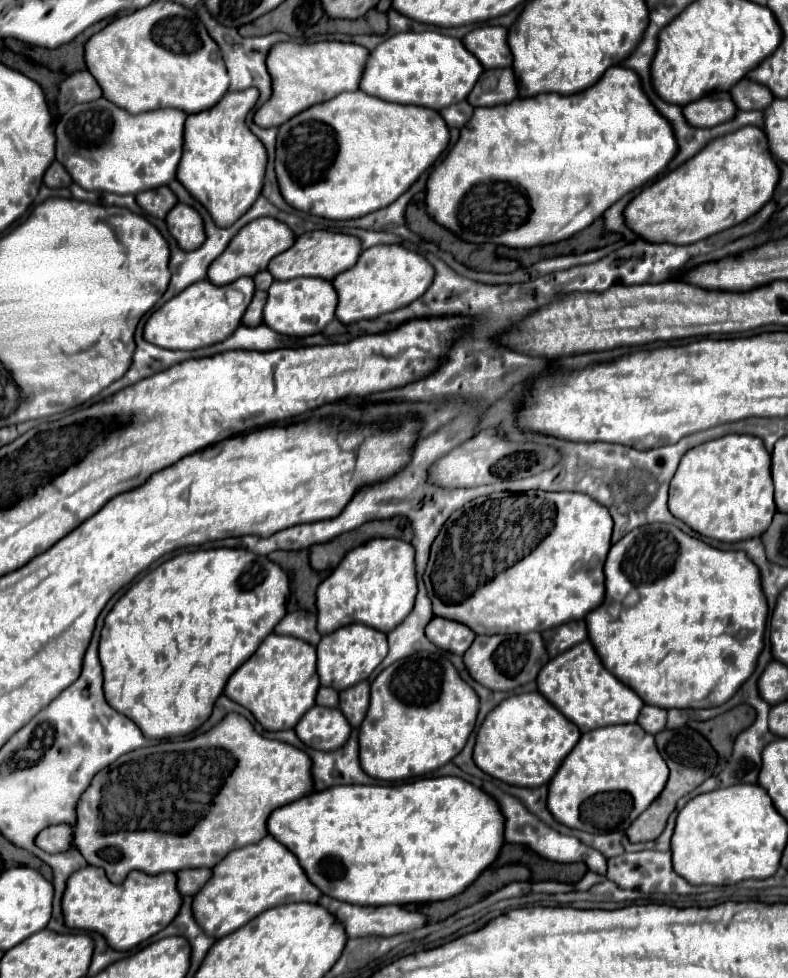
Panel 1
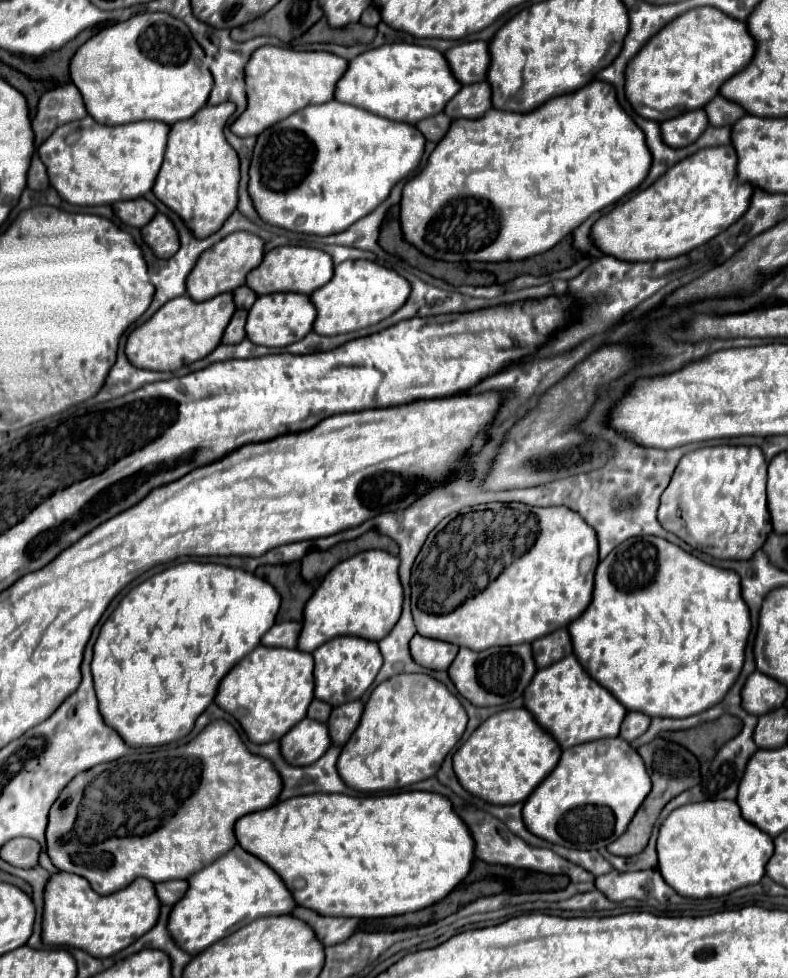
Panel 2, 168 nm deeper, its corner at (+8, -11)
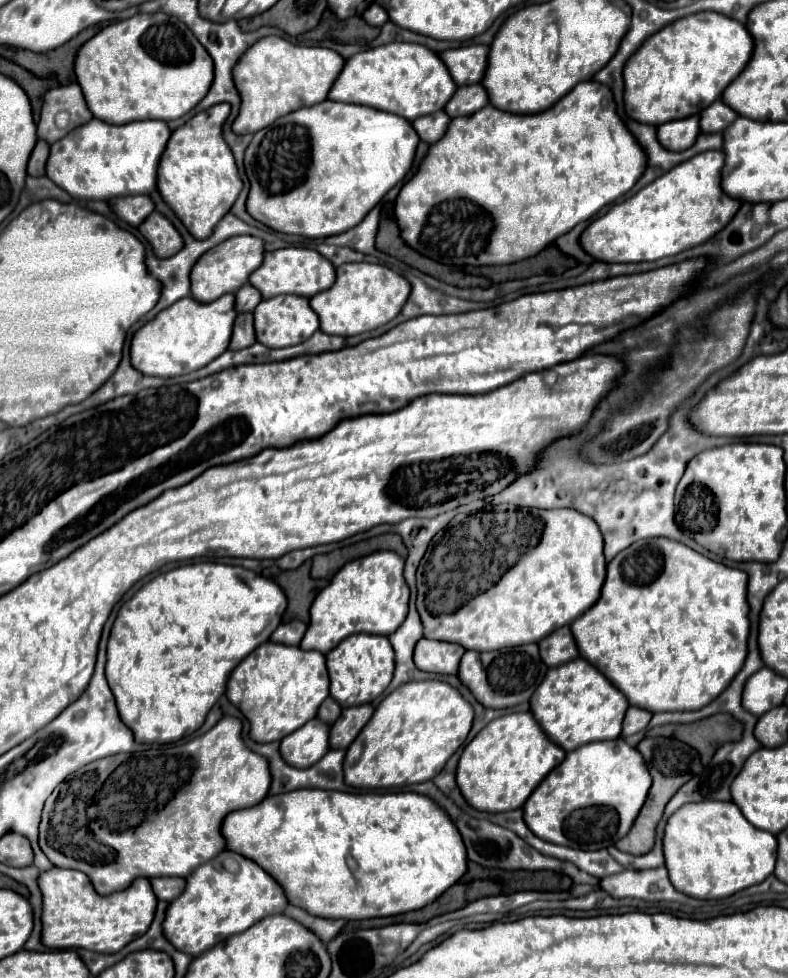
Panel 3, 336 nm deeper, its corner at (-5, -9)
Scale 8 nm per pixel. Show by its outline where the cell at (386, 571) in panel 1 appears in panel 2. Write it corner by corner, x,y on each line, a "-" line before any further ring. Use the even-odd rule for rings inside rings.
380,549
362,551
338,563
306,603
298,649
312,653
328,639
340,635
356,635
370,641
384,639
402,613
404,591
398,577
398,567
400,559

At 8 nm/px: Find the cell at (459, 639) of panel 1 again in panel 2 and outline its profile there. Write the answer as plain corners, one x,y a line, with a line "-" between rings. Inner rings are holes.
414,635
410,641
410,653
418,665
436,671
446,671
458,653
458,647
446,641

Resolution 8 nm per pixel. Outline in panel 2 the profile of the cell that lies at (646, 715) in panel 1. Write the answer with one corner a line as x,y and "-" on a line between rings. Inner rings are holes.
632,711
624,717
624,723
622,723
622,729
620,729
620,737
626,739
626,741
634,741
638,739
640,735
644,735
650,727
650,717
644,715
644,713
638,713
638,711

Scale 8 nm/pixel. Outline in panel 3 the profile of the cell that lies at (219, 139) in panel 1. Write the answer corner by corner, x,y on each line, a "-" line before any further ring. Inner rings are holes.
219,103
191,117
171,133
163,161
159,161
157,189
163,201
173,209
187,231
199,239
213,233
215,225
231,209
239,191
243,189
233,153
221,137
221,127
229,111
229,105

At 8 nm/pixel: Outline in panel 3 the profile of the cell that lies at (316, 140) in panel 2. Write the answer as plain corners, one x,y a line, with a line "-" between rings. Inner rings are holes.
323,101
311,107
303,107
297,111
291,111
283,117
279,117
273,125
263,127
261,131
257,131
251,139
251,143
245,149
243,155
243,167
245,167
245,175
249,179
249,195
247,195
247,213
257,219
259,223
271,227
273,231
279,233
287,233
287,235
301,235
301,237
309,237
309,239
319,239
319,237
329,237
329,235
337,235
343,233
351,227
355,227
357,223
361,223
361,219
371,211
371,207
381,201
381,197
397,183
405,177
405,173
409,171
413,157
415,157
415,147
419,143
419,137
415,133
415,129
411,127
411,123
399,115
393,113
385,113
373,107
365,107
365,105
349,105
349,103
335,103
335,101

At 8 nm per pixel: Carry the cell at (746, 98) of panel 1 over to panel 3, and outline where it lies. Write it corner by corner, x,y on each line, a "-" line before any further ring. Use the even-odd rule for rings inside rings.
715,101
707,109
703,109
703,113
699,113
699,129
703,129
703,133
719,133
729,127
737,117
739,115
723,101

